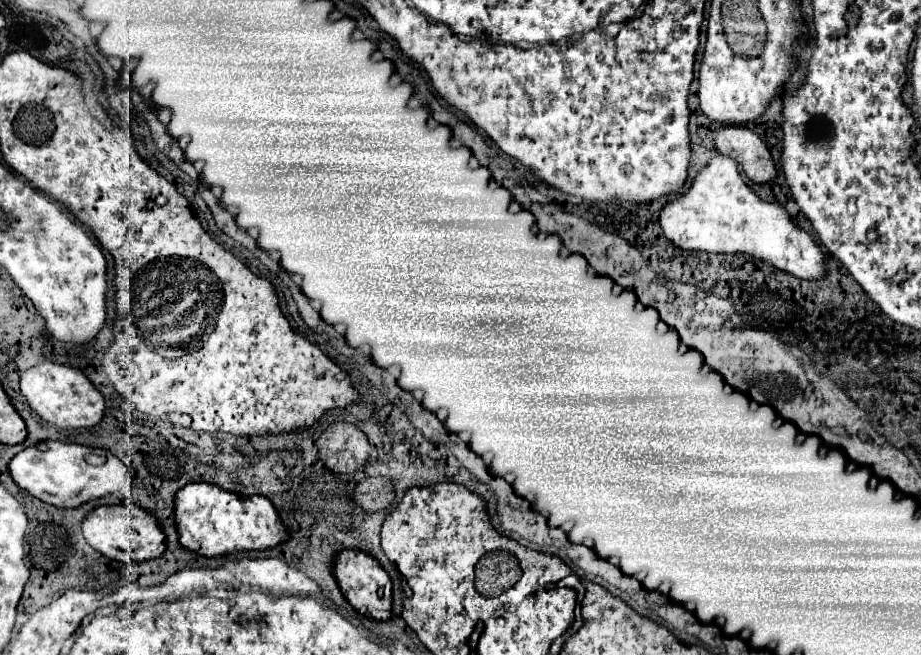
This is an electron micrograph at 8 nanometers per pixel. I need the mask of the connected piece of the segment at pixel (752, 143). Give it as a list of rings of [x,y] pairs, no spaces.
[[[718,127],[714,131],[716,149],[732,157],[752,183],[772,183],[776,165],[766,143],[746,127]]]

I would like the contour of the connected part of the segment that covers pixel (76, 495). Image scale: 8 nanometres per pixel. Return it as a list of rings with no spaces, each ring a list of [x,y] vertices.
[[[44,441],[20,451],[10,461],[12,479],[30,495],[60,509],[76,509],[88,501],[112,495],[130,485],[132,469],[106,449],[76,443]]]

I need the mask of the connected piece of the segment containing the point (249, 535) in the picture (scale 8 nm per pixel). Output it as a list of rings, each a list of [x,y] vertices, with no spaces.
[[[192,483],[176,493],[176,523],[178,523],[180,543],[186,549],[204,557],[230,555],[236,551],[262,551],[286,543],[286,527],[282,527],[282,519],[278,519],[276,507],[266,497],[262,495],[242,497],[208,483]]]

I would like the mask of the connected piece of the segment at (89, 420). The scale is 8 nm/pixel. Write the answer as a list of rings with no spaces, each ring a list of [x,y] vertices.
[[[45,361],[28,369],[20,377],[20,389],[26,395],[30,407],[48,423],[62,429],[94,427],[104,417],[104,397],[90,383],[90,379],[76,367],[68,367]]]

